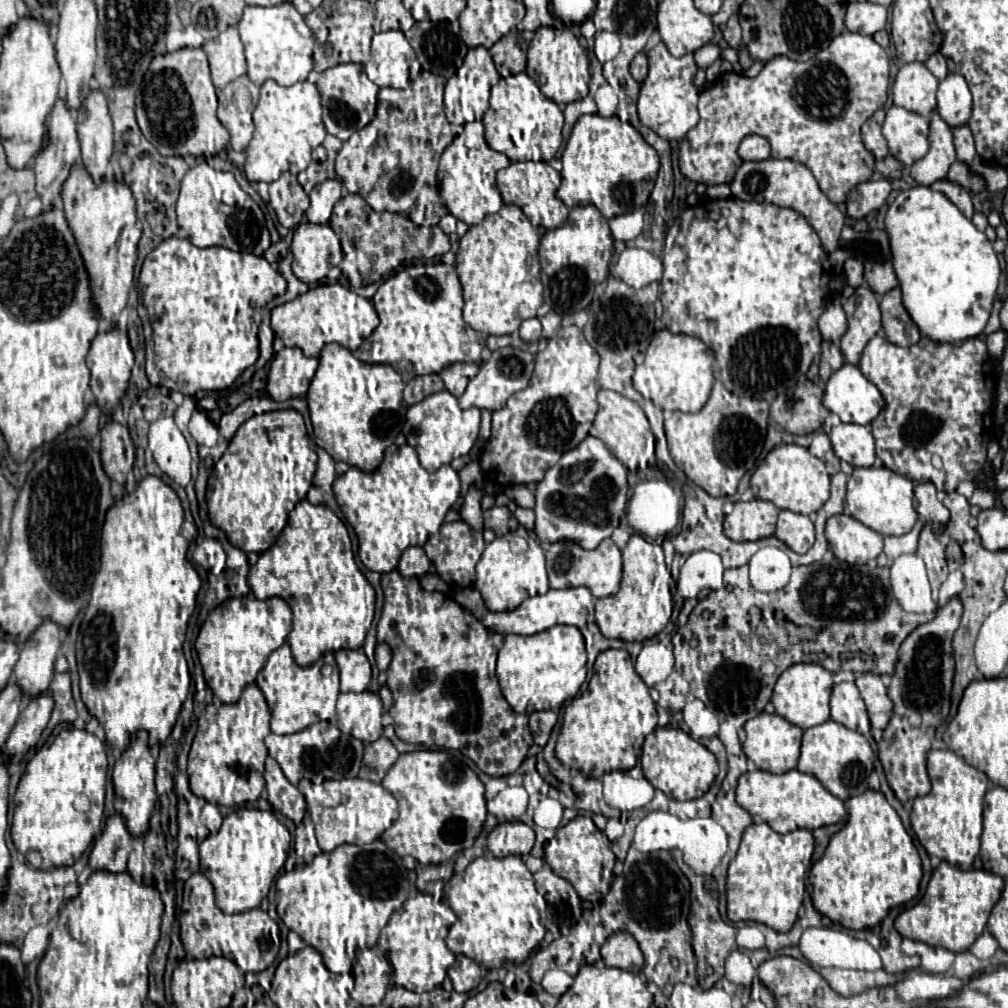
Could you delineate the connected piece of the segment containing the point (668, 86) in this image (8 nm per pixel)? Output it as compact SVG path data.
M657 43L653 49L649 49L647 59L649 59L649 73L641 85L639 103L637 103L639 119L659 137L667 141L681 141L685 133L691 127L695 127L699 121L697 113L699 91L693 83L699 67L693 59L693 53L685 53L683 57L673 57L663 43Z

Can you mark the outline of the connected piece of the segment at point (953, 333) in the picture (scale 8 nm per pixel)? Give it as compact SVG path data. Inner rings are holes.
M923 185L901 191L893 199L885 215L885 231L891 241L893 269L903 293L903 305L921 335L939 345L963 345L967 339L981 335L989 321L1001 277L999 259L987 235L977 231L975 225L945 195Z

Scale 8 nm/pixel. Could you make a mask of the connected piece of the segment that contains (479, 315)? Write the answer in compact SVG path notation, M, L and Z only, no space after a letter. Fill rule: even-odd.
M505 205L505 217L493 213L479 225L469 227L461 237L455 261L465 297L463 319L469 327L485 335L509 335L519 329L521 321L535 317L543 303L537 247L539 233L535 229L535 235L531 235L531 225L517 205Z

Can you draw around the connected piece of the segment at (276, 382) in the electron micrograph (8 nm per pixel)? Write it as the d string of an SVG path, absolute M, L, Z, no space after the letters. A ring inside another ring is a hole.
M281 349L269 367L267 391L275 401L287 401L291 397L305 397L309 383L317 371L319 361L305 357L301 349Z

